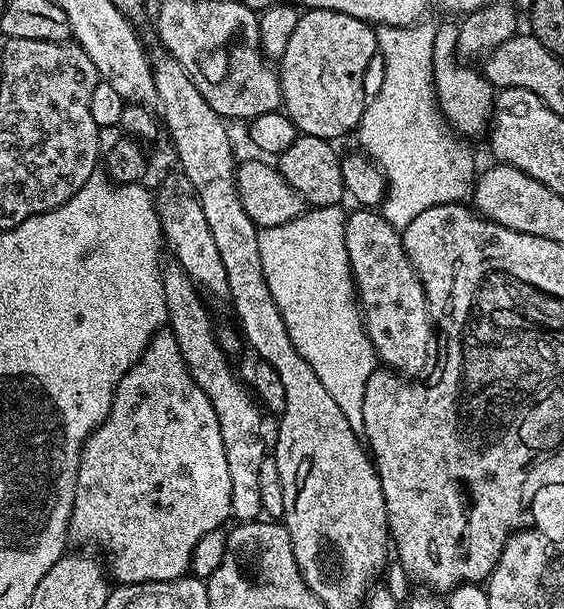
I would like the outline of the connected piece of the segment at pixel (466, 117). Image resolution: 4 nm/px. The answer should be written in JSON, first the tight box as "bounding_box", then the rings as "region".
{"bounding_box":[434,21,495,139],"region":[[[456,21],[441,22],[435,32],[434,88],[437,90],[437,103],[450,126],[458,135],[469,139],[475,137],[476,134],[484,135],[488,131],[493,120],[495,87],[485,79],[480,69],[472,70],[469,67],[472,65],[466,64],[459,57],[457,27]]]}

